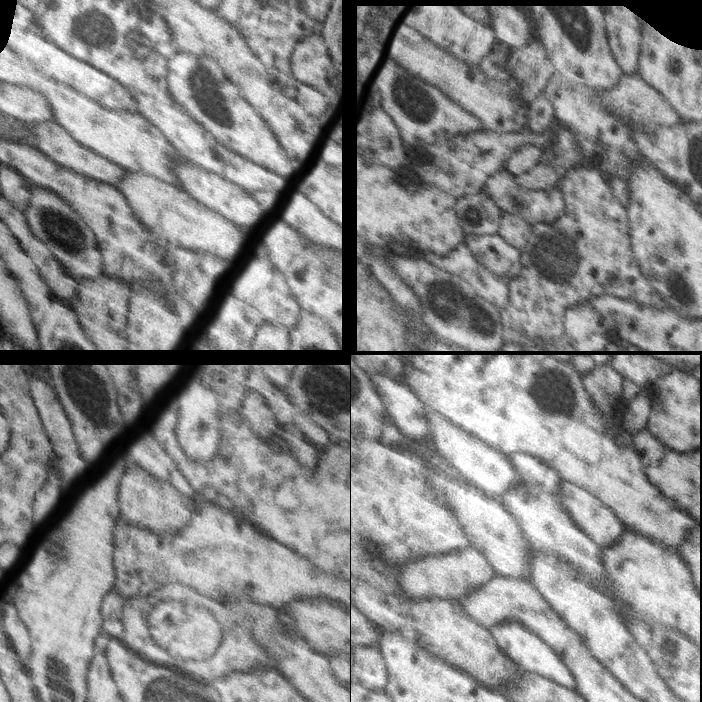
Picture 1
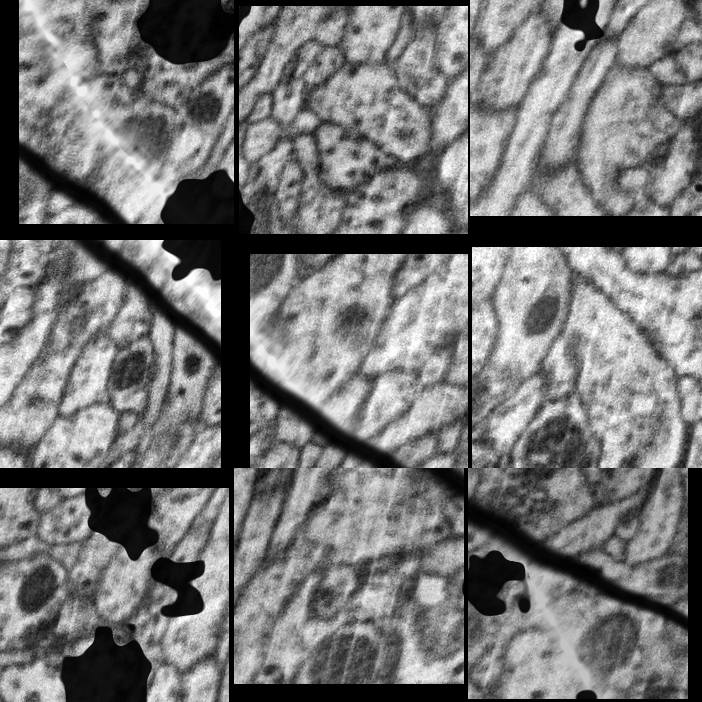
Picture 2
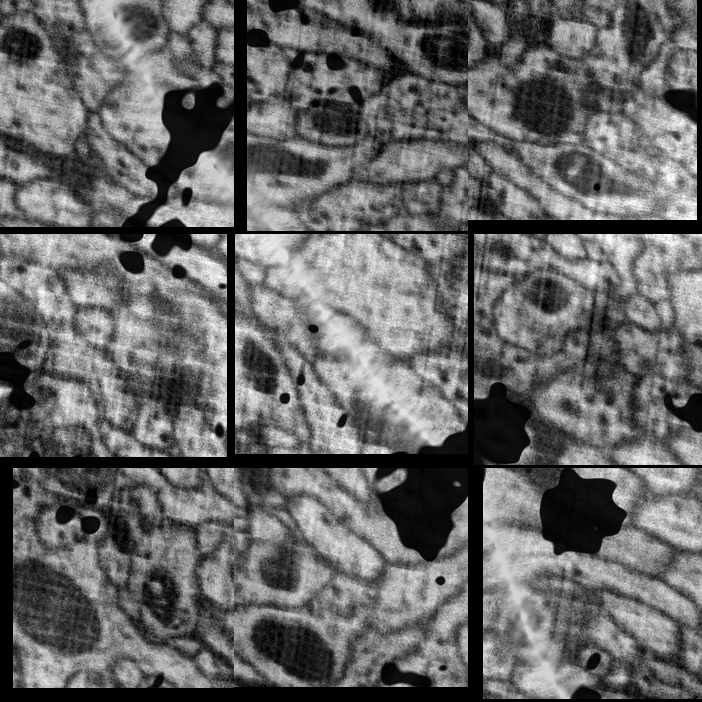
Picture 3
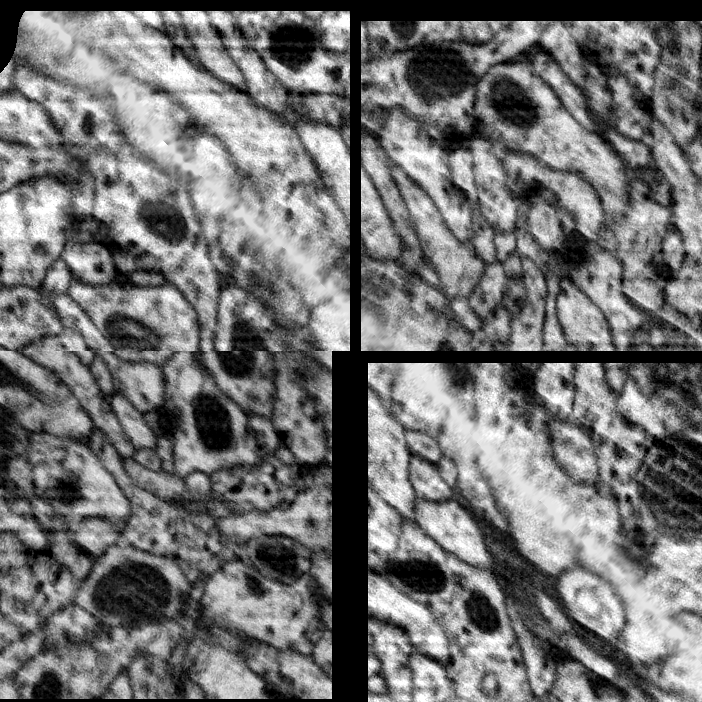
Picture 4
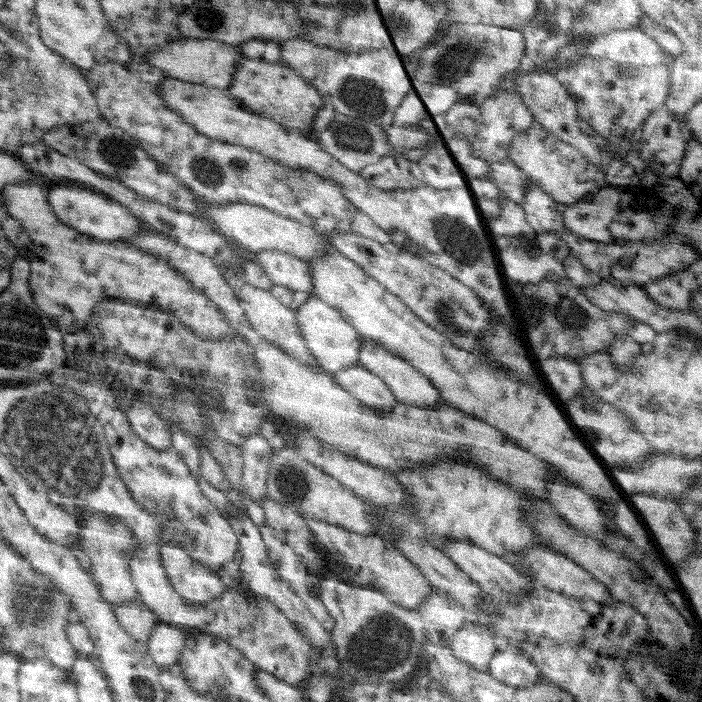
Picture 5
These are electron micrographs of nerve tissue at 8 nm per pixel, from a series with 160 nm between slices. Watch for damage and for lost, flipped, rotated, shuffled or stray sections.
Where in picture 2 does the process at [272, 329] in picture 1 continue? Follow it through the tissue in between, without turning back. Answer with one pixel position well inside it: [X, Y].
[390, 395]

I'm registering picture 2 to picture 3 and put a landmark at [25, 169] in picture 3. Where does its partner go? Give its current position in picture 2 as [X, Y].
[164, 696]

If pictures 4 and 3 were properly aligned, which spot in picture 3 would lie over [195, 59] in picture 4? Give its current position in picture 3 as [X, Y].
[603, 566]

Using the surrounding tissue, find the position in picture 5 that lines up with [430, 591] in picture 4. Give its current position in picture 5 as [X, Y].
[232, 155]

